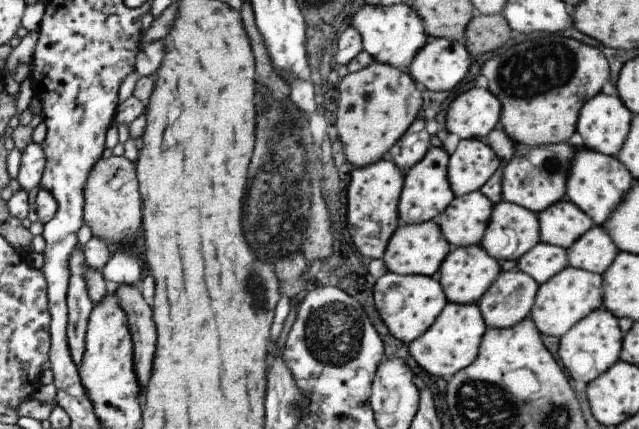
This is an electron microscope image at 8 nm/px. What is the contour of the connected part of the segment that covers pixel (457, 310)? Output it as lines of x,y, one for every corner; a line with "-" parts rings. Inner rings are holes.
446,302
435,321
407,345
412,360
432,376
447,380
459,370
466,368
476,358
479,342
487,329
476,303
459,305

